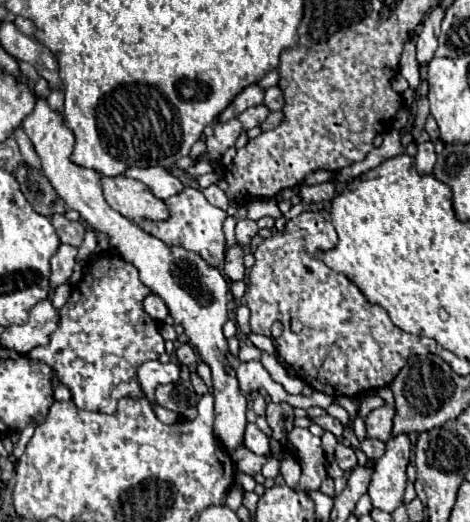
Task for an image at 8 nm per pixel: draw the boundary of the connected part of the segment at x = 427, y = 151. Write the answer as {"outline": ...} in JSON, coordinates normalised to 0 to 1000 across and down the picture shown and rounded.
{"outline":[[[919,272],[889,276],[889,295],[885,295],[881,307],[885,307],[889,333],[919,333],[919,322],[923,322],[923,310],[928,310],[923,276]]]}

